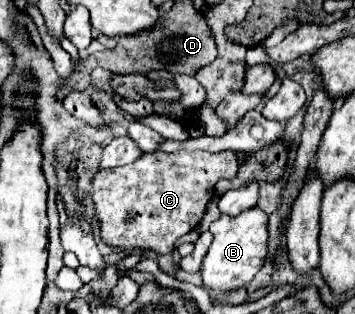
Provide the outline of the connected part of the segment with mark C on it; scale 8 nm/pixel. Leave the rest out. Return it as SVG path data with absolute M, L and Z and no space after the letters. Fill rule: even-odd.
M233 150L225 152L145 152L139 160L119 168L107 168L93 178L93 200L101 220L101 238L117 250L151 250L159 254L173 252L173 244L191 232L203 218L203 212L213 198L215 182L233 178L239 170L239 160ZM133 214L133 220L127 216Z

